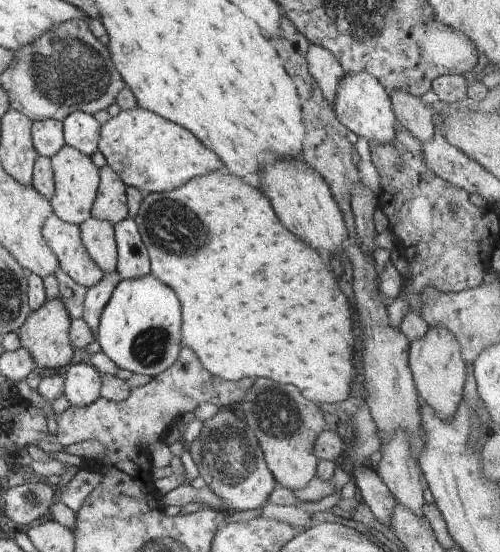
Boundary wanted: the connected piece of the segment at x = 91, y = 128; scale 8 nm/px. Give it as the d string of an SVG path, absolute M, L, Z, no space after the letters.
M75 110L63 121L64 140L81 153L91 157L98 151L100 125L93 114Z

